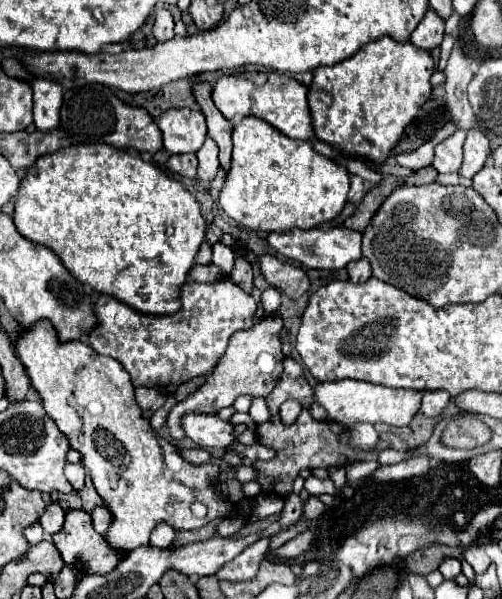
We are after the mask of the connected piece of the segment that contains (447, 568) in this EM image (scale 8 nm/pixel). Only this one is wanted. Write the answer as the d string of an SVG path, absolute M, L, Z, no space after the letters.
M444 559L438 571L444 575L444 579L454 579L460 573L460 561L456 559Z

